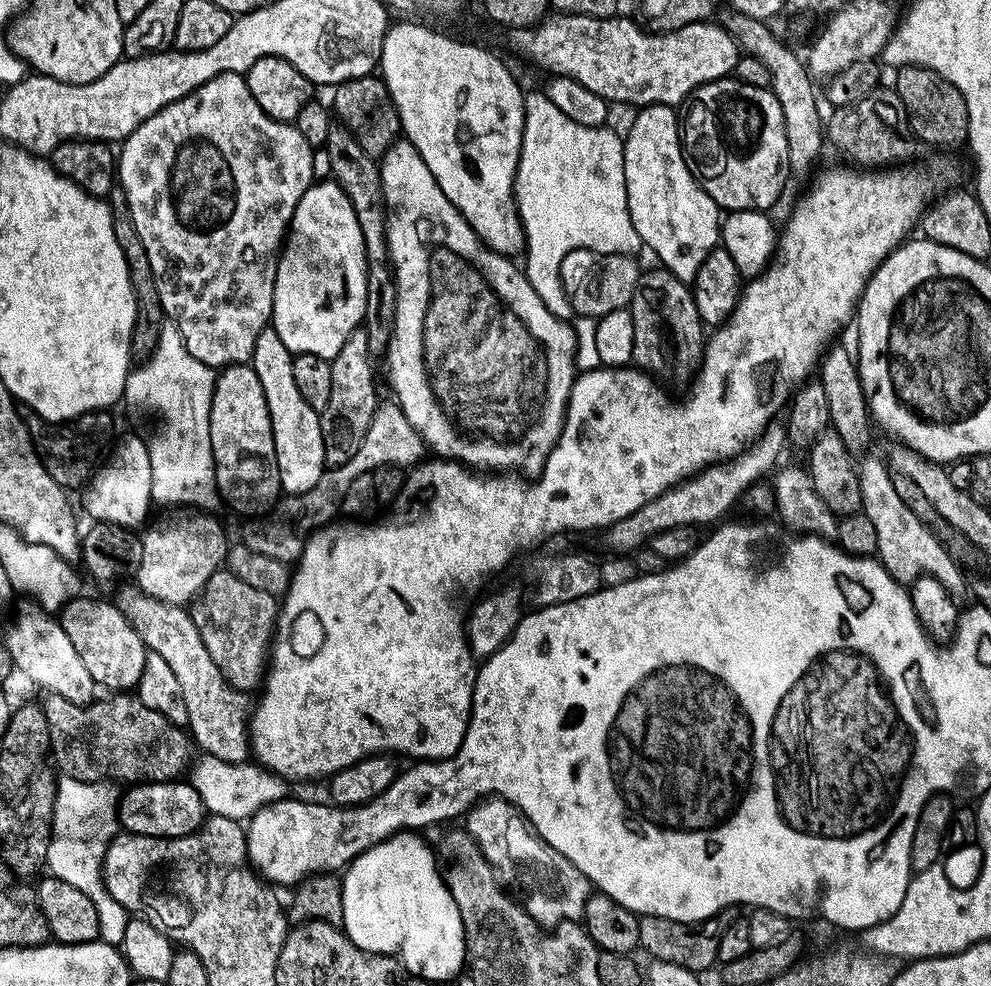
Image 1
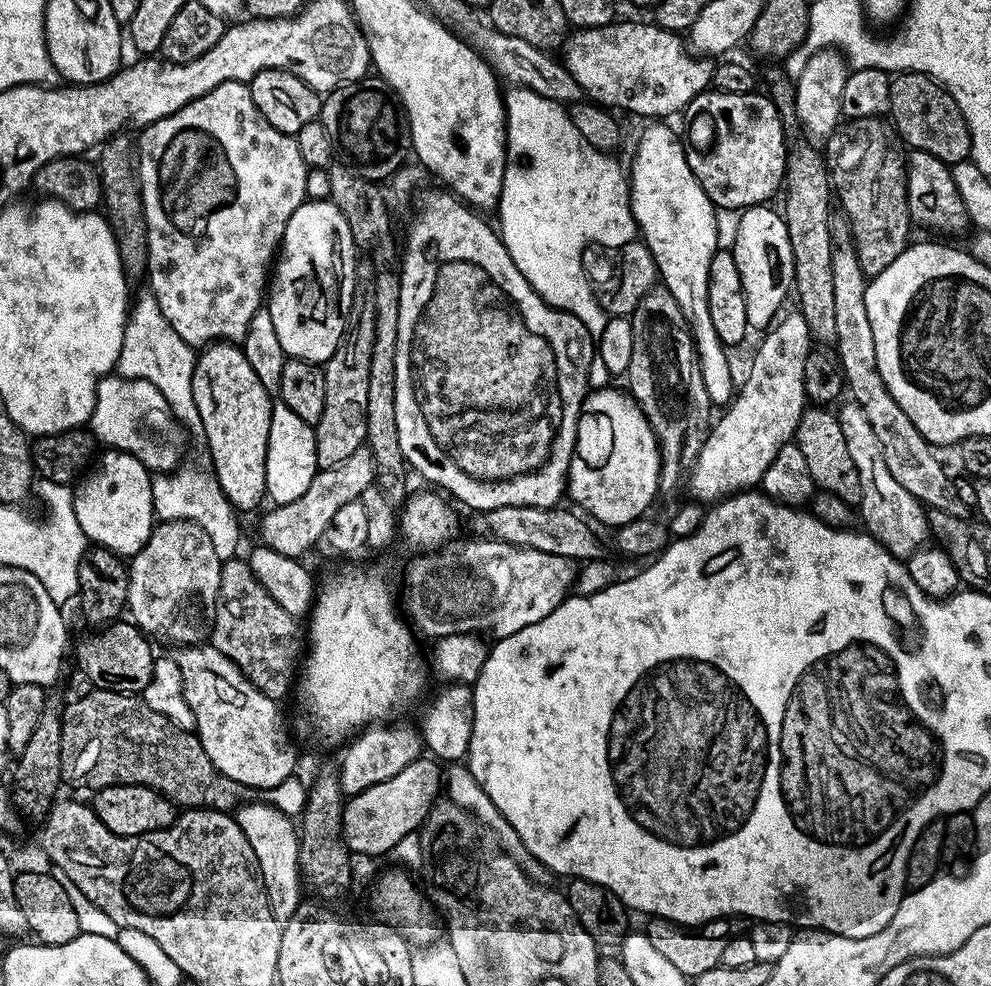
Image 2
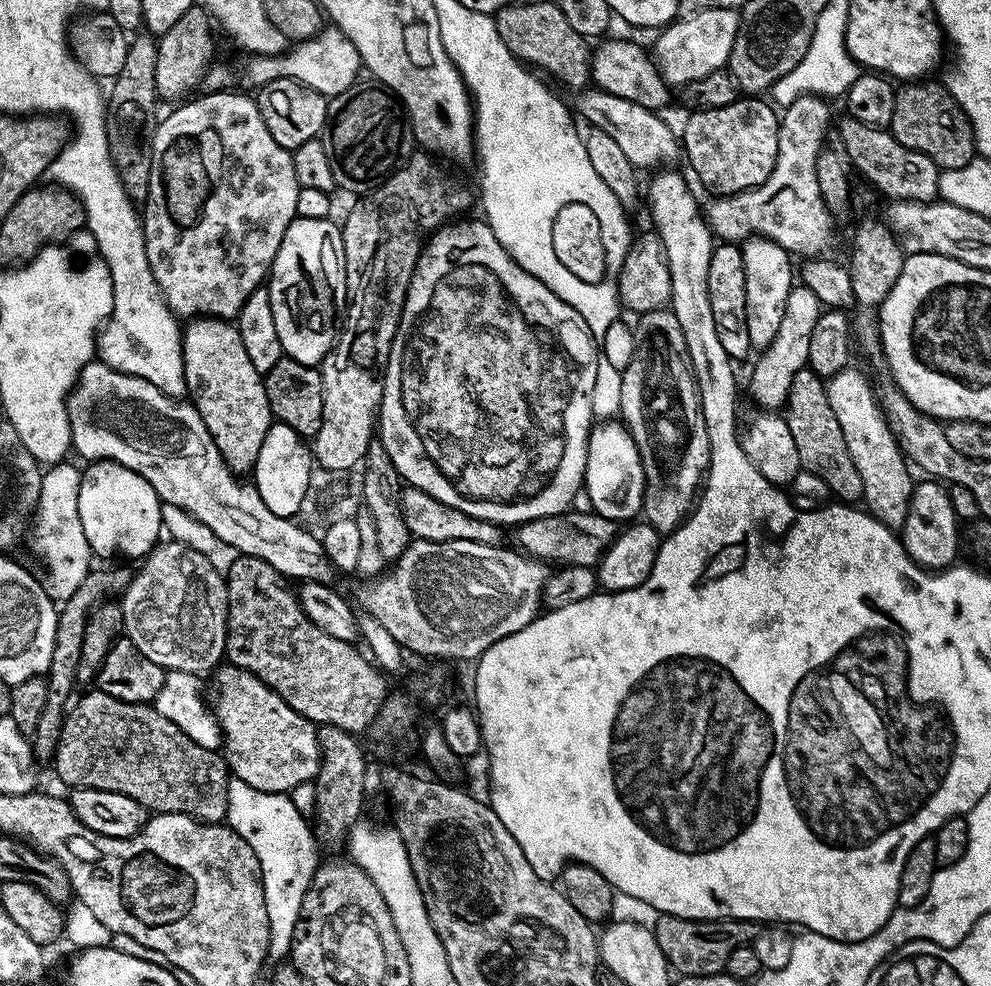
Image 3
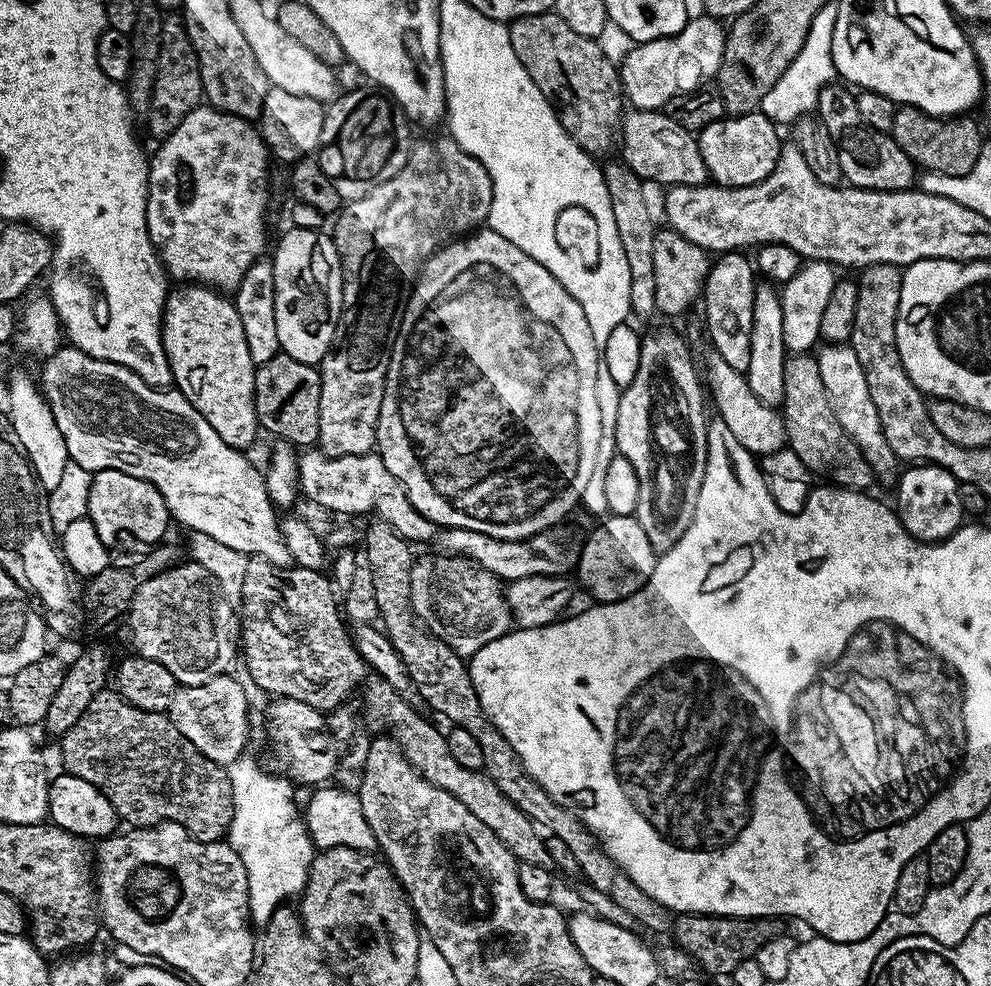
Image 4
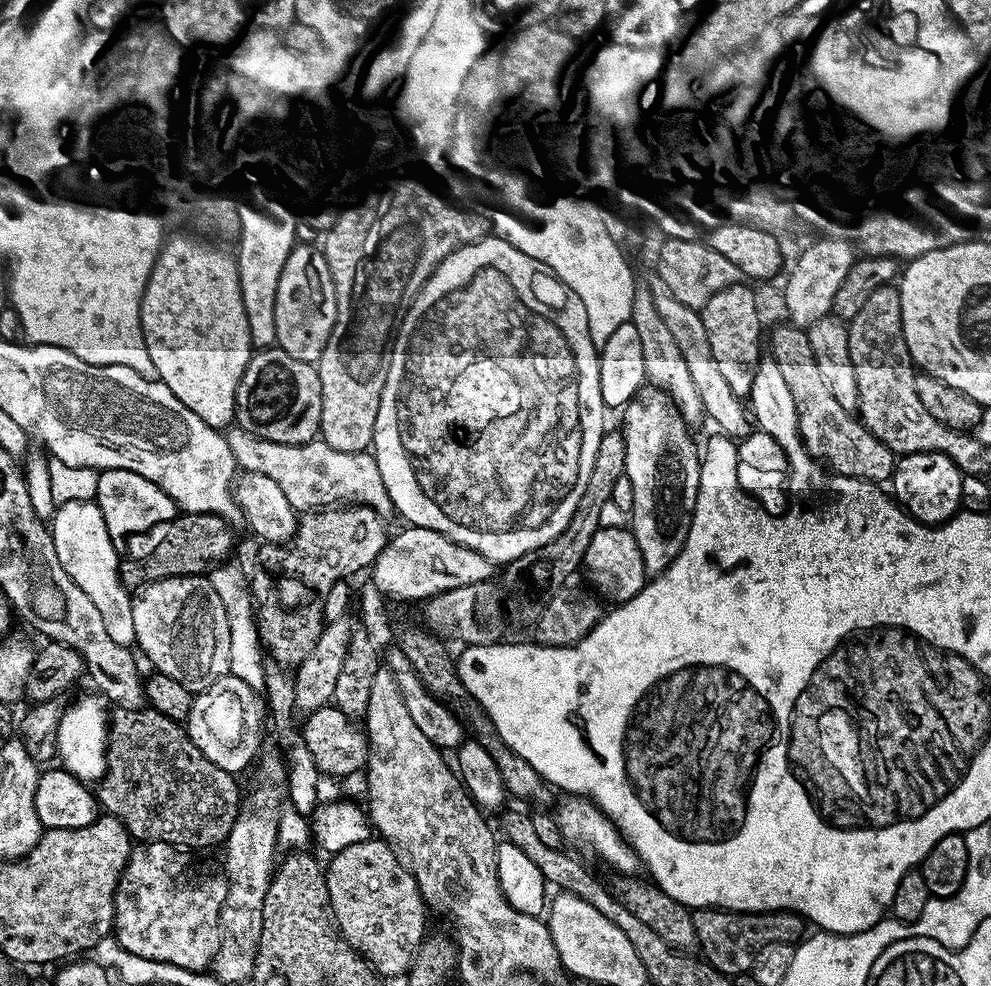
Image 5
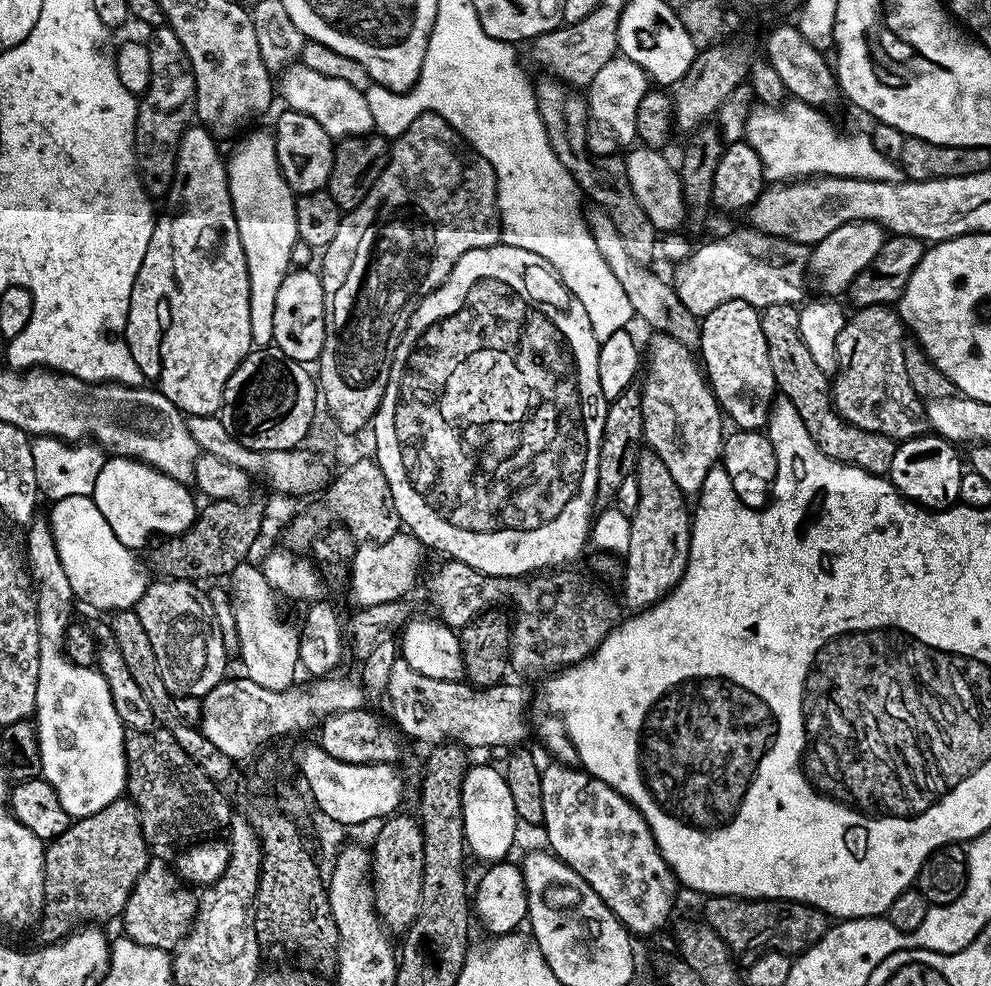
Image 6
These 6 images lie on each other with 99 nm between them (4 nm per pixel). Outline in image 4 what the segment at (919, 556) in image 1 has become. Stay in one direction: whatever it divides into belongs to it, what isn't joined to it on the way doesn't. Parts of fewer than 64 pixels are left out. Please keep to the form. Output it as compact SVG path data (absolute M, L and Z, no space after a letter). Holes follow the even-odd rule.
M825 343L823 347L821 352L815 353L818 374L822 374L822 386L826 386L826 398L830 402L830 410L834 410L834 418L838 418L838 426L842 426L858 450L862 450L866 462L872 467L873 477L888 476L892 471L895 473L898 461L894 450L890 450L890 442L886 442L886 436L882 434L878 409L874 406L874 398L870 398L870 386L866 386L866 374L862 374L858 354L854 354L851 343Z

